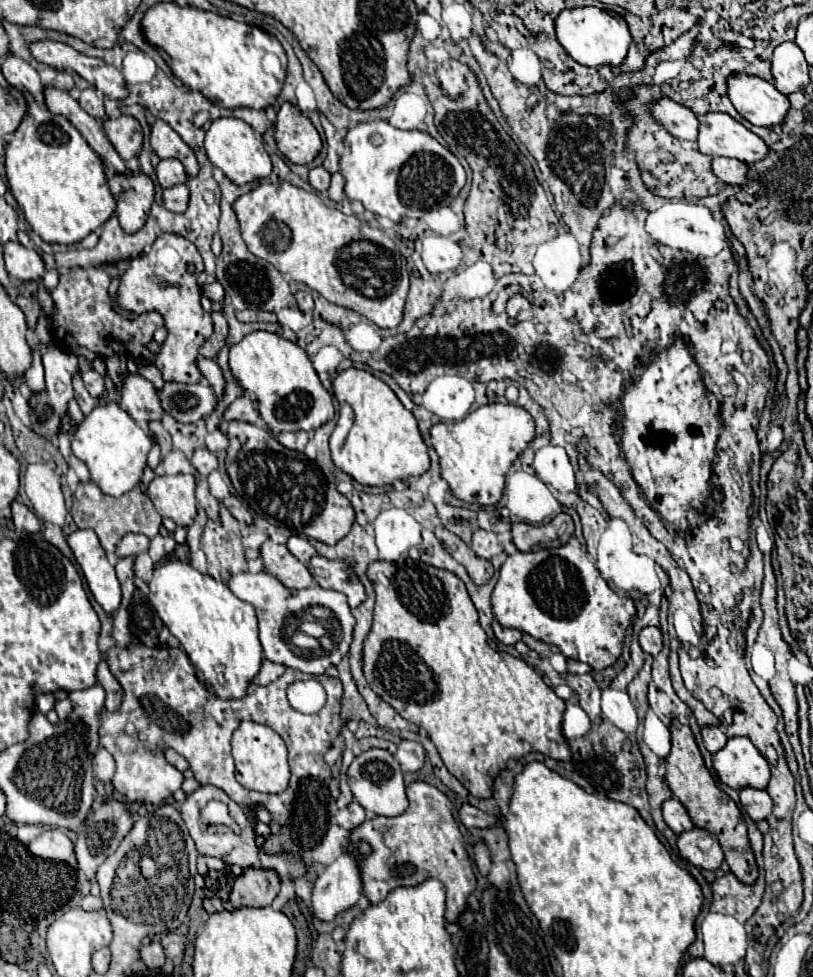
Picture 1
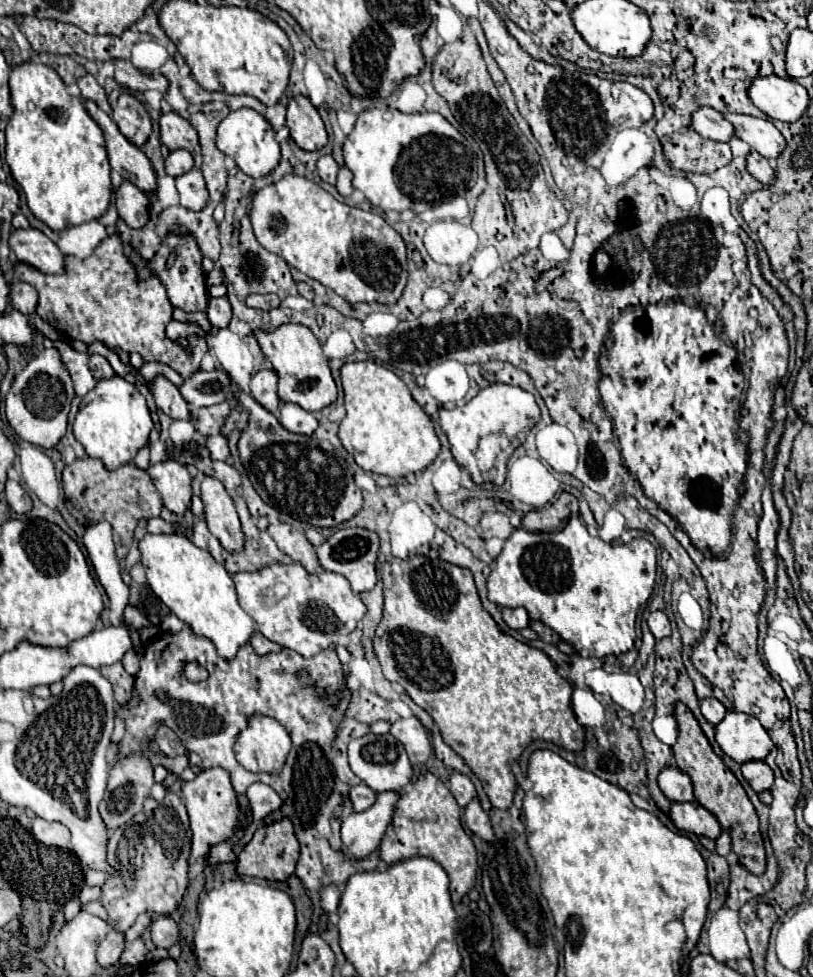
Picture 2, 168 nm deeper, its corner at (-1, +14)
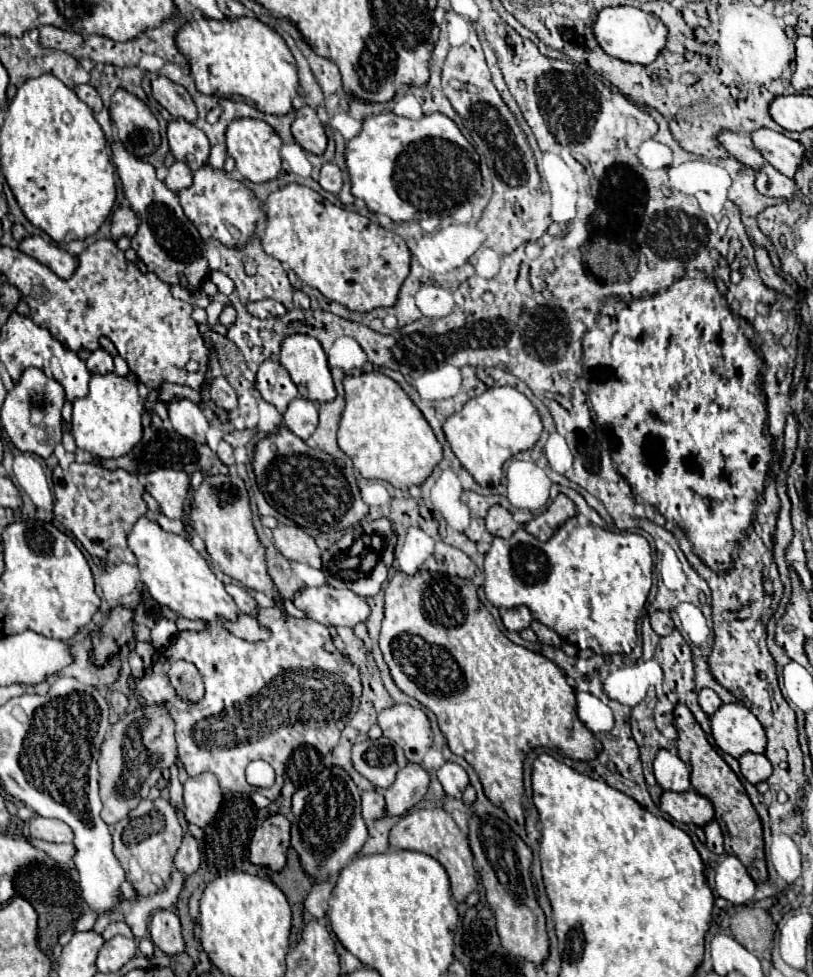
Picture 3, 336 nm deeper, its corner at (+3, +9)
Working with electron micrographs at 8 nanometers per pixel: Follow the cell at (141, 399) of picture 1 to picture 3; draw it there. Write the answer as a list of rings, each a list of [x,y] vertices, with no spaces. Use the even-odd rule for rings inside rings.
[[[179,400],[179,402],[169,402],[167,408],[169,408],[169,418],[173,422],[175,432],[199,444],[205,442],[209,420],[205,418],[205,414],[197,404],[193,404],[191,400]]]

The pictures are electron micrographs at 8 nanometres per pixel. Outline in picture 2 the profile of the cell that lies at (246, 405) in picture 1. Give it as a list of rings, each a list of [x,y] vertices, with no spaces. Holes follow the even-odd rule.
[[[263,367],[257,375],[251,377],[251,397],[267,411],[275,411],[279,407],[277,375],[273,369]]]

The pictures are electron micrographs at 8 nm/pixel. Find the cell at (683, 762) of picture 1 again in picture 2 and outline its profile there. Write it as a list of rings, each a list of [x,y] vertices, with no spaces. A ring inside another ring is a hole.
[[[679,703],[675,707],[675,719],[679,725],[679,739],[671,749],[673,749],[677,769],[681,769],[683,773],[687,773],[691,777],[695,801],[699,801],[699,805],[703,805],[707,811],[711,811],[717,817],[717,821],[721,823],[721,827],[729,833],[729,837],[733,841],[733,853],[739,857],[739,863],[753,875],[763,875],[765,873],[765,849],[763,849],[763,839],[759,833],[759,819],[753,809],[753,803],[749,801],[749,797],[747,797],[745,789],[741,787],[741,783],[737,781],[737,777],[725,767],[721,757],[717,757],[713,753],[697,719],[683,703]]]

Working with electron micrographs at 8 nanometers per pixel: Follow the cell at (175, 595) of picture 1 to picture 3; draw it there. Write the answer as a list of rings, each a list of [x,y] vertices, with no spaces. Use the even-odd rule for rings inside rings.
[[[141,516],[129,534],[129,548],[137,558],[141,582],[161,606],[169,606],[173,612],[191,620],[203,618],[211,622],[215,616],[225,616],[229,620],[237,618],[239,610],[233,598],[225,592],[223,582],[217,580],[205,558],[191,546],[187,538],[165,532],[155,520]]]

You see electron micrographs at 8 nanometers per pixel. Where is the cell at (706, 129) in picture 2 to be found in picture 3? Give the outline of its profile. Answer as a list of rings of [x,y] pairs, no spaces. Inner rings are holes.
[[[721,132],[719,140],[739,162],[743,162],[745,166],[753,168],[755,172],[761,170],[767,164],[767,160],[759,154],[759,150],[755,148],[755,144],[751,142],[749,136],[733,134],[733,132]]]

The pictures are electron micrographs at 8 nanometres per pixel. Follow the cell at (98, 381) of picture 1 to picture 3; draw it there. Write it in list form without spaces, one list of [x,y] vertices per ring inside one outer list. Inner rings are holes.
[[[99,348],[87,358],[87,368],[91,374],[107,374],[113,370],[113,358],[109,356],[109,352]]]

